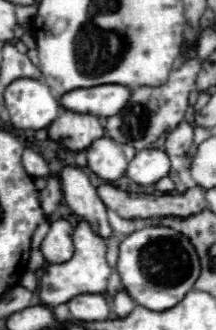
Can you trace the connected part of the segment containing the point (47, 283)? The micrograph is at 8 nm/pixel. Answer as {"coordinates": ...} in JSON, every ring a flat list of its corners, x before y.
{"coordinates":[[80,220,74,228,74,256,64,264,50,264,40,278,40,300,46,306,58,306,78,294,104,294,112,268,106,260,108,242,96,234,86,220]]}

